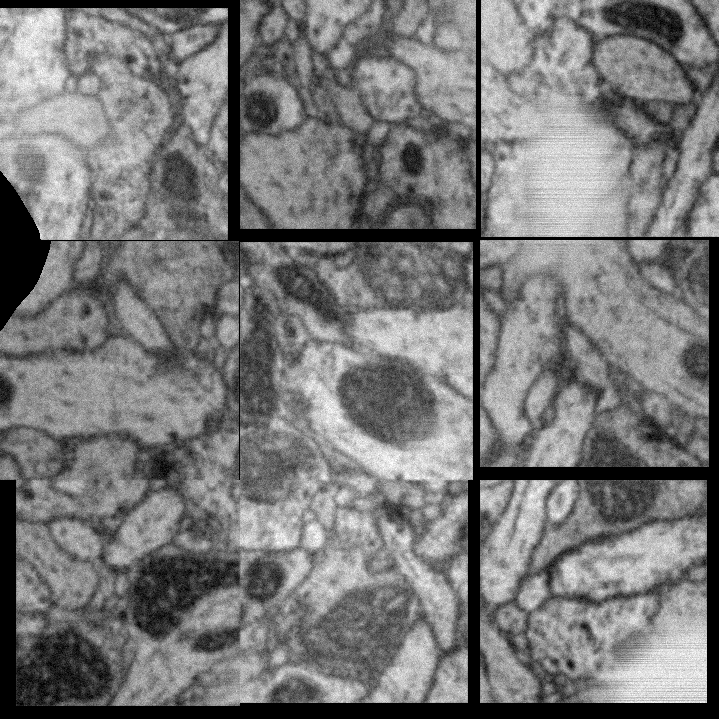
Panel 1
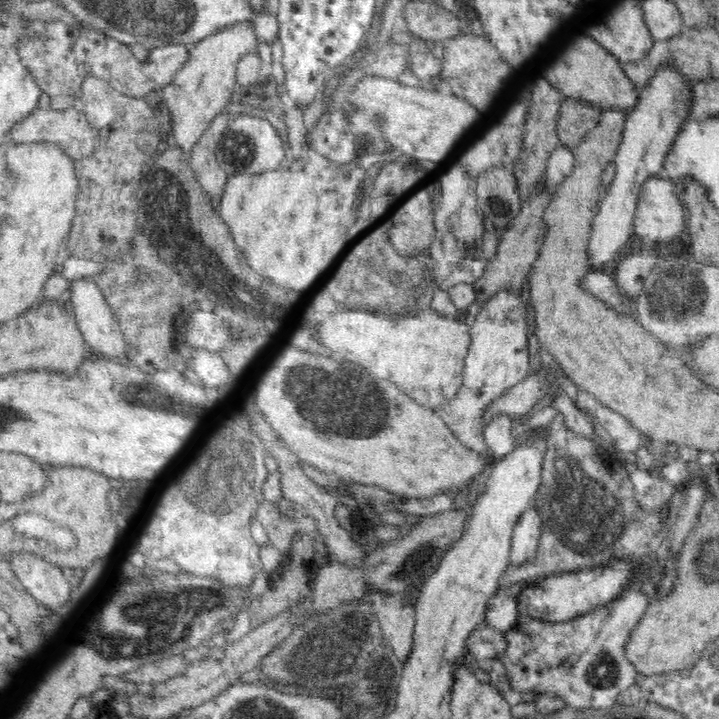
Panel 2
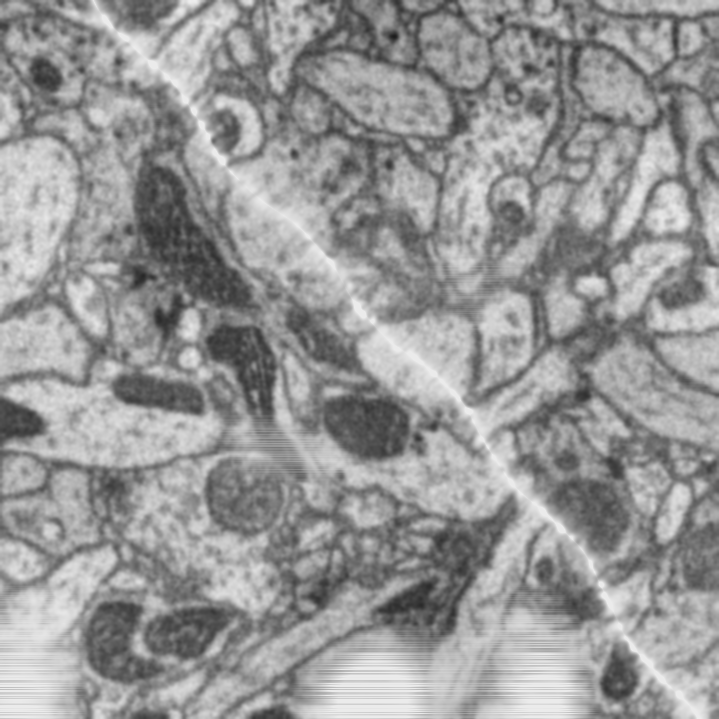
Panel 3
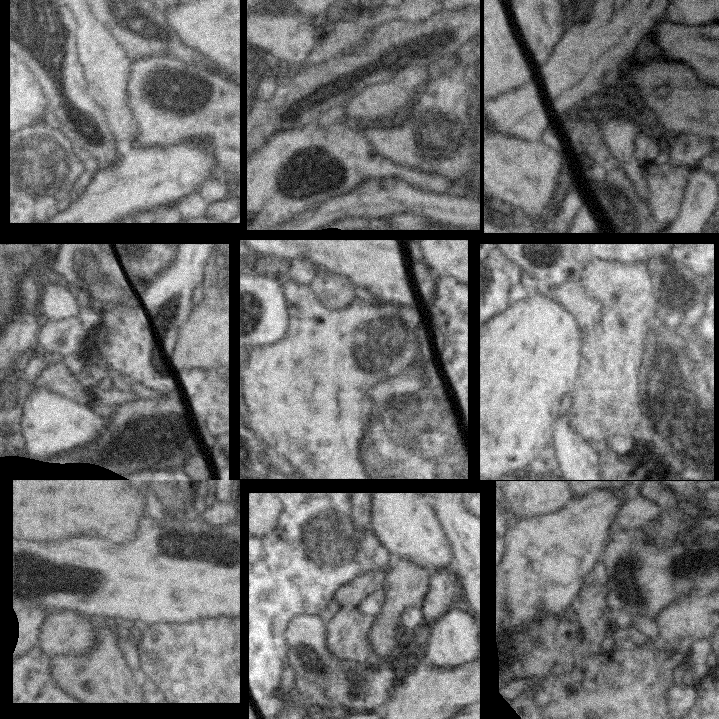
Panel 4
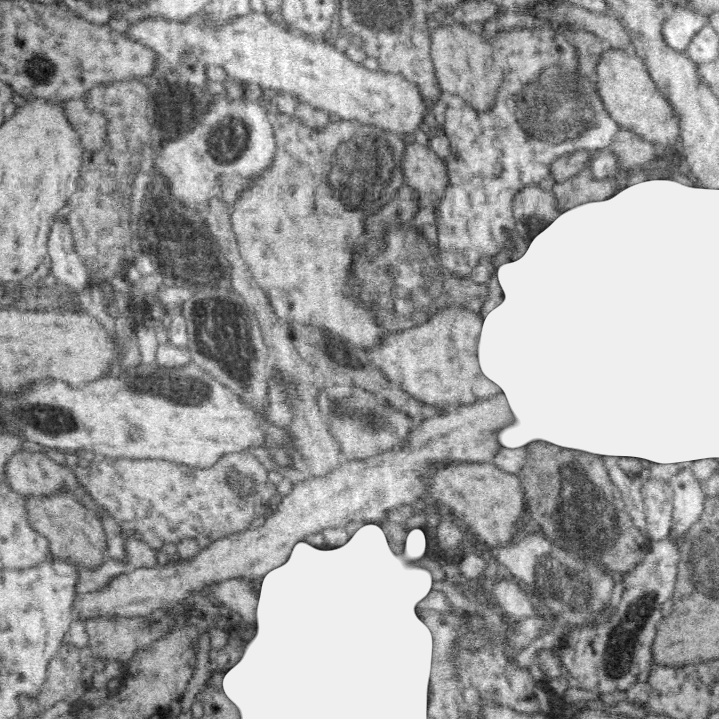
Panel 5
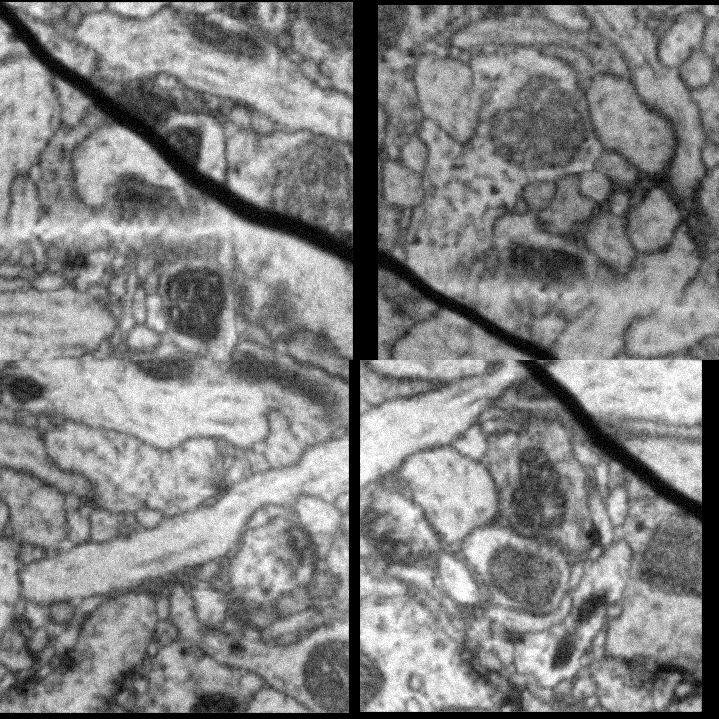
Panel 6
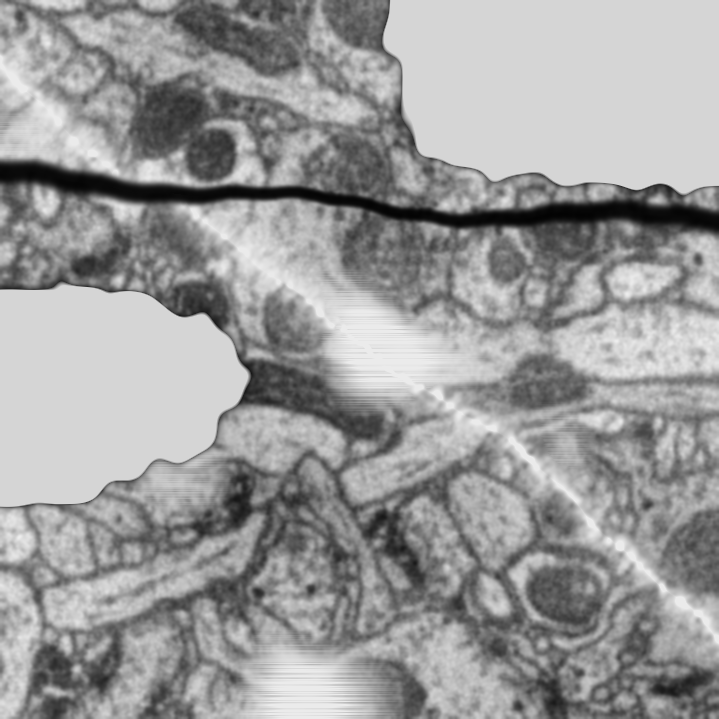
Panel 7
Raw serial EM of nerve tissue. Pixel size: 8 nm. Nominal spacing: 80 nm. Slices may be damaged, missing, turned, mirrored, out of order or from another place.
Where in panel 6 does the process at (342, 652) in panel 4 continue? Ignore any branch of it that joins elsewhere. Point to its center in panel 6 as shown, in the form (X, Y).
(565, 216)

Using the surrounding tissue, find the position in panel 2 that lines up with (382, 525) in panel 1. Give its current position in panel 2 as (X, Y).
(338, 545)

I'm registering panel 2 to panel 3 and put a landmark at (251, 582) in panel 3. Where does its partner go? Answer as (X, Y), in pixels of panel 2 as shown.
(228, 560)

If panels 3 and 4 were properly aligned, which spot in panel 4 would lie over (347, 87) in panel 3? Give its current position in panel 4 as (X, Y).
(376, 265)

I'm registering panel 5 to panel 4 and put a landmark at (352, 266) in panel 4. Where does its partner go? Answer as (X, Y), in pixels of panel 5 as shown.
(331, 95)

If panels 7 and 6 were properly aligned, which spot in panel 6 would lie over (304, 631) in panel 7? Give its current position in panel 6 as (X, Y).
(276, 609)

